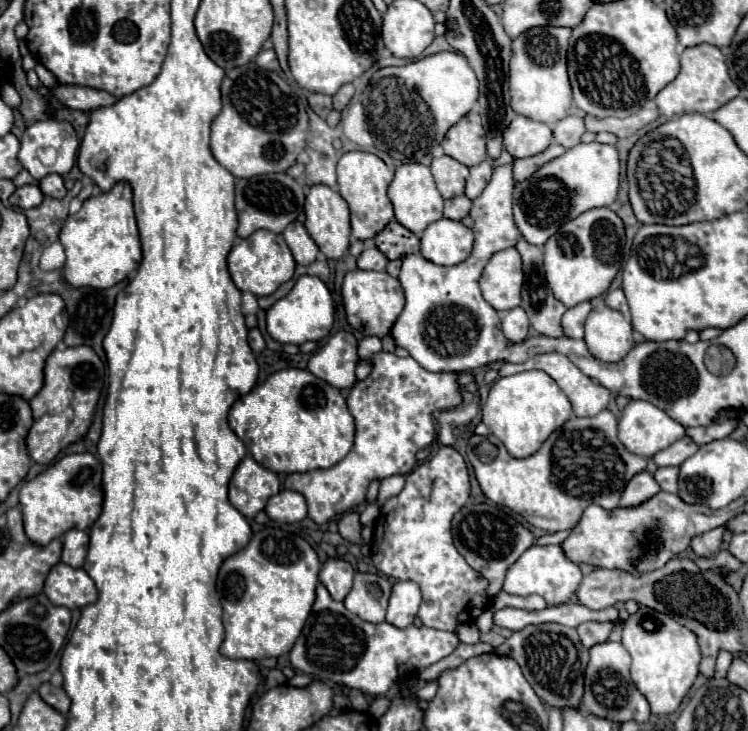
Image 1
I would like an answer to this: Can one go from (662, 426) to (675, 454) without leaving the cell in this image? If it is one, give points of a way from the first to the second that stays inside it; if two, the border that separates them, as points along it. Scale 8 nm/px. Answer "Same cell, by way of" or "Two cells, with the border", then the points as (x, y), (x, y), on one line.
Two cells, with the border (653, 458), (656, 453), (666, 449), (666, 447), (670, 447), (670, 445), (679, 441), (686, 434)

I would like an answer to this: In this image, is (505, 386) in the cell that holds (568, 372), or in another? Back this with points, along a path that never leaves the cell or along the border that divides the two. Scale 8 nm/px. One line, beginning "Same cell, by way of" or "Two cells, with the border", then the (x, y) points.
Two cells, with the border (500, 376), (515, 375), (516, 373), (529, 370), (540, 370), (548, 373), (570, 400), (573, 416)

